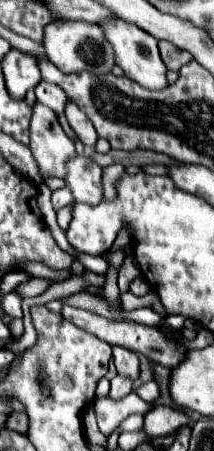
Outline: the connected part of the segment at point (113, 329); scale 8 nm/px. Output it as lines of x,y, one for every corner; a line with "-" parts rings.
63,306
61,308
61,316
69,322
73,322
77,328
95,334
97,338
105,340
109,346
123,346
127,350
133,350
137,354
145,354
151,362
157,362
165,368
175,368
179,362
185,360
187,356
187,348
183,348
181,344
175,344
173,340
169,340
165,334
159,332
157,326
145,326
145,324
133,324
133,322
111,322
103,316
97,316
93,312
87,310
79,310
79,308
71,308
71,306

